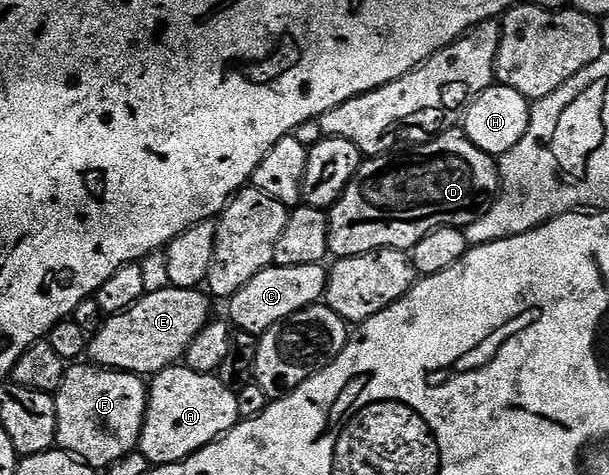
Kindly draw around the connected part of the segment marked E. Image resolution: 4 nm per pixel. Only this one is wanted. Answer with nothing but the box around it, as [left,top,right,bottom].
[87,285,213,376]

